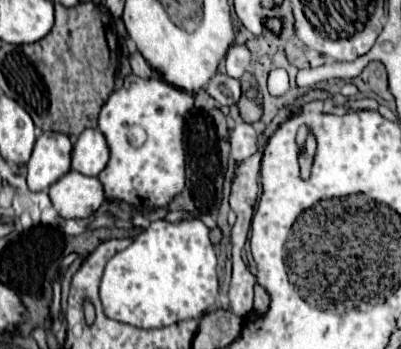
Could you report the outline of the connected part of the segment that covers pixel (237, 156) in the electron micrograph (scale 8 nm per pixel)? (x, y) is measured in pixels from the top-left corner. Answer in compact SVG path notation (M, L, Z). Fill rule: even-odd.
M234 127L230 133L230 145L232 159L240 163L258 151L258 131L254 131L254 127Z

